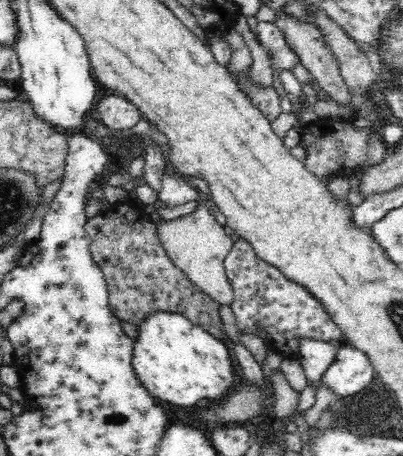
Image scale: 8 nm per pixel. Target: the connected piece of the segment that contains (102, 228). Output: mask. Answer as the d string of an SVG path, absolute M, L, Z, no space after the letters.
M130 200L110 204L99 216L88 219L85 230L90 238L92 257L98 267L102 269L106 283L108 283L108 304L120 320L138 324L148 313L152 314L152 312L158 312L158 310L160 312L173 312L189 318L194 325L202 327L219 339L224 336L224 326L218 311L222 305L215 302L200 288L196 288L195 284L188 279L188 275L172 263L164 245L159 240L158 225L151 221L148 214L140 209L137 204Z

